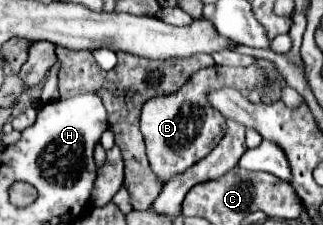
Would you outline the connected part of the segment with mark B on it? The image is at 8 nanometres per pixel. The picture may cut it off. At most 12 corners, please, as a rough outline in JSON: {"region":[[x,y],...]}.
{"region":[[213,65],[141,113],[163,185],[209,155],[225,117],[207,93],[267,81],[257,65]]}

